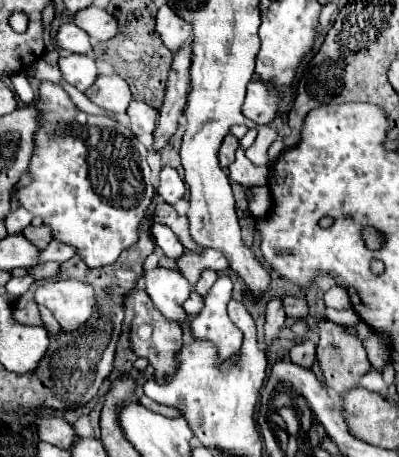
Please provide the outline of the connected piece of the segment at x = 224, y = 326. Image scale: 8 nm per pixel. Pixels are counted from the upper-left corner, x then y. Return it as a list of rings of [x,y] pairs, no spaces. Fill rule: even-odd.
[[[220,275],[218,281],[206,293],[206,305],[202,313],[190,321],[190,333],[194,339],[210,339],[218,343],[218,353],[224,357],[234,355],[242,343],[242,333],[228,319],[226,305],[232,297],[232,279]]]

